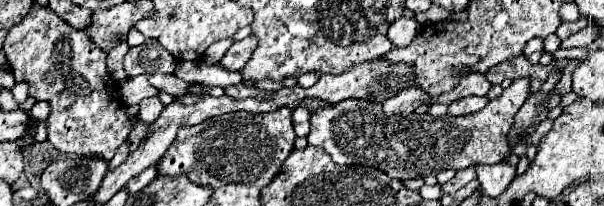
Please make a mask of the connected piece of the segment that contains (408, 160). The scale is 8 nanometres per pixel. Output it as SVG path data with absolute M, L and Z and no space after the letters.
M516 79L504 93L490 101L482 111L462 117L432 117L432 115L420 115L420 113L410 113L410 115L384 115L382 105L366 101L366 99L348 99L340 101L336 105L322 107L320 111L314 111L310 117L310 135L308 145L312 147L322 147L336 165L364 165L364 167L376 167L384 171L386 175L394 179L418 179L418 177L428 177L428 175L438 175L444 169L466 169L470 165L494 165L506 159L510 145L508 145L508 131L514 123L516 111L524 105L524 101L530 95L530 83L528 79Z

